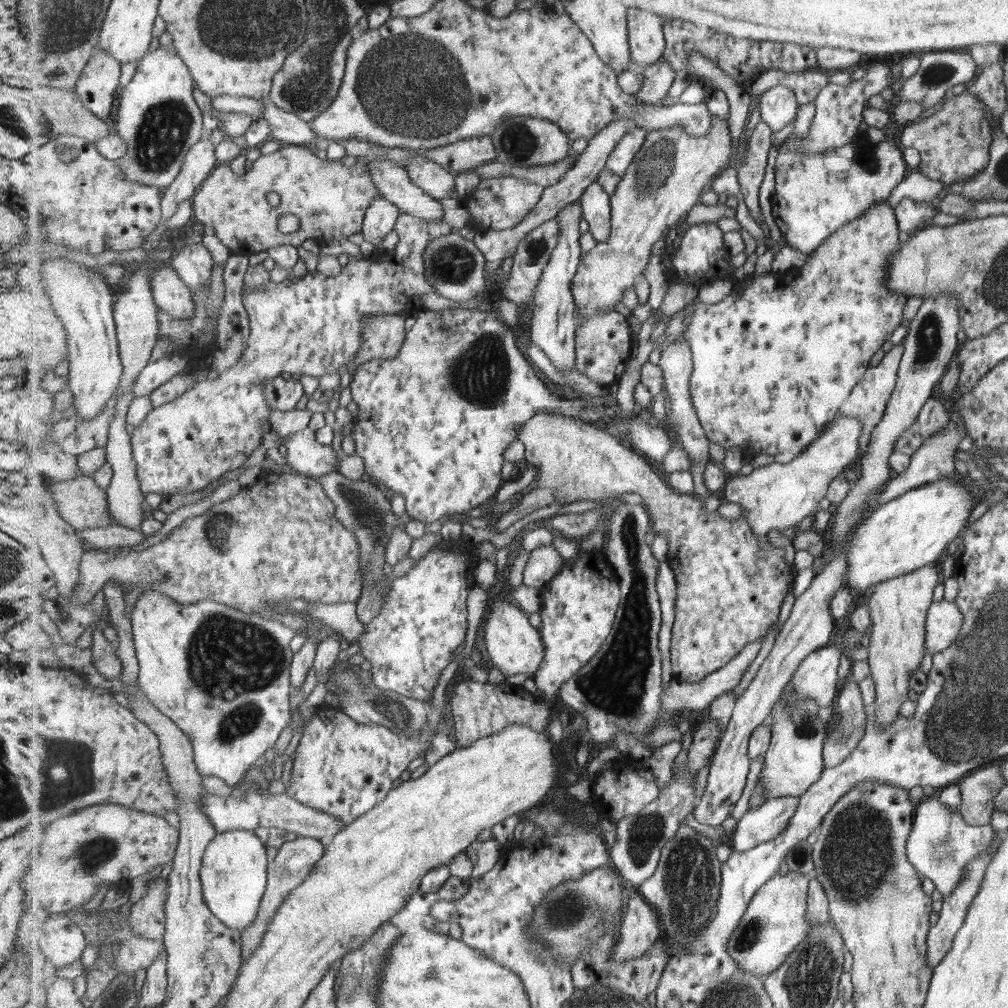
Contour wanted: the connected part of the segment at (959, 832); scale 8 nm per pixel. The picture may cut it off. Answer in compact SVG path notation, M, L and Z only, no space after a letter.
M923 798L916 808L916 816L905 852L908 854L908 862L917 873L929 878L935 890L938 890L943 898L955 890L963 877L964 867L989 848L994 836L995 831L989 824L969 826L964 818L961 818L961 813L957 809L947 808L939 799Z

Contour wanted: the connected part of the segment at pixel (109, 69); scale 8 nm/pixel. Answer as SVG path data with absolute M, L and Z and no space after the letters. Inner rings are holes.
M97 50L77 83L77 94L99 118L107 120L113 112L121 82L121 63L110 52Z

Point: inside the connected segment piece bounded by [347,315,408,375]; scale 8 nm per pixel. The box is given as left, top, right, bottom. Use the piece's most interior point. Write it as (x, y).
(384, 335)

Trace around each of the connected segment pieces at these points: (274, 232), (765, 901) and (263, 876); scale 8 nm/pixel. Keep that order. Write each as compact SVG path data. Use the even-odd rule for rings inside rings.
M280 145L274 153L260 155L249 163L249 169L244 175L237 175L230 168L229 162L219 162L211 176L201 184L196 196L191 200L193 215L205 227L213 227L217 231L217 238L229 246L229 250L237 255L247 255L268 252L280 245L302 246L311 238L321 244L331 240L347 239L352 234L362 233L366 210L376 196L381 195L379 187L373 180L368 163L355 157L355 164L347 168L343 160L323 159L317 156L314 147L303 145ZM269 194L279 195L280 203L276 206L269 204ZM282 214L293 214L300 218L297 232L282 237L278 220Z
M789 871L783 876L776 874L753 897L728 944L728 953L743 970L755 976L766 977L779 969L789 954L801 946L814 927L806 914L809 882L811 873Z
M232 830L218 835L209 843L203 858L200 877L209 908L232 929L243 932L258 917L268 888L267 848L262 838L250 830Z

